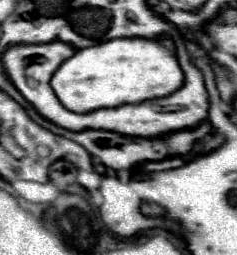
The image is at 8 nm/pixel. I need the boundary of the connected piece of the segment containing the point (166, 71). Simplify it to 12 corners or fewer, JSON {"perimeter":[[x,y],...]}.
{"perimeter":[[167,39],[75,51],[49,83],[89,113],[167,97],[183,71]]}

